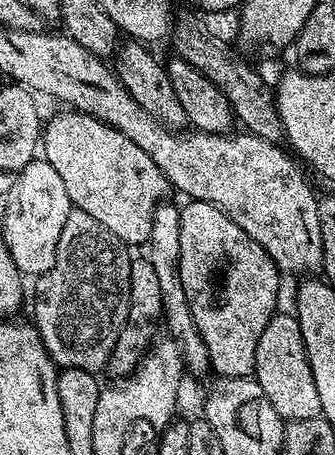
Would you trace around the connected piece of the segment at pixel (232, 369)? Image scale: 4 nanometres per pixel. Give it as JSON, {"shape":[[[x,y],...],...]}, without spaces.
{"shape":[[[189,200],[180,210],[182,227],[182,251],[180,252],[180,278],[190,303],[190,315],[196,324],[198,335],[206,345],[211,372],[220,377],[252,377],[256,372],[258,339],[266,331],[272,314],[277,312],[276,300],[280,297],[282,274],[276,264],[266,255],[234,219],[230,219],[218,207],[205,201]]]}

